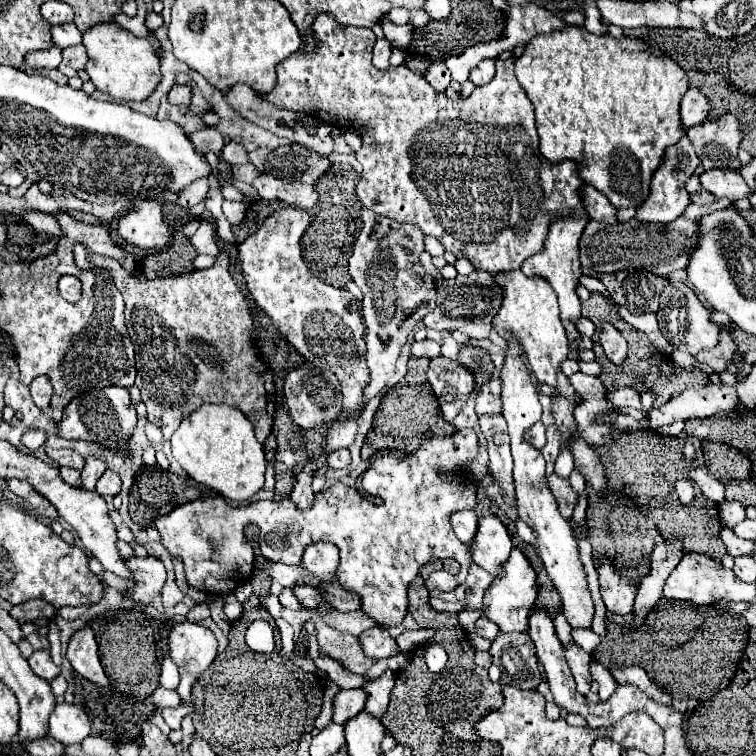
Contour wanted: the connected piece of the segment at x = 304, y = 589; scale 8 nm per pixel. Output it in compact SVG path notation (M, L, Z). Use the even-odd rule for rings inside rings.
M294 586L294 596L302 606L308 606L308 608L318 608L322 600L320 592L314 586Z

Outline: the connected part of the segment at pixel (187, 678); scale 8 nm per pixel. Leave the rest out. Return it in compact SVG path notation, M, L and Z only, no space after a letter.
M180 622L180 624L174 624L172 632L170 632L170 640L168 640L168 646L170 646L170 658L174 660L174 664L178 666L180 670L180 684L176 688L176 694L182 698L182 704L174 710L162 710L162 716L164 721L172 730L178 730L180 728L180 720L192 712L192 704L190 704L190 688L192 684L196 682L196 678L214 662L216 654L218 654L218 640L214 636L214 632L202 624L194 624L194 622Z

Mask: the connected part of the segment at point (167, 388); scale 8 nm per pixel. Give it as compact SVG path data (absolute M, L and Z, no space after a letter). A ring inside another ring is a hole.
M80 244L74 246L74 258L78 268L108 268L116 282L116 288L122 292L126 302L126 328L138 356L136 386L142 392L148 420L162 430L166 440L172 436L172 432L176 432L180 422L202 404L228 404L242 410L246 418L254 424L256 440L264 442L268 438L276 410L276 388L270 368L262 362L256 350L256 328L252 322L252 312L246 304L246 296L230 276L228 252L220 252L212 268L194 270L190 274L180 274L172 278L154 278L148 282L140 282L138 278L126 274L126 270L116 260L96 256Z

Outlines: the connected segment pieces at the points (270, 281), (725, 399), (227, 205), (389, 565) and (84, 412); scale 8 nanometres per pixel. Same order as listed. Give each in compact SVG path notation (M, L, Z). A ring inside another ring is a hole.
M278 210L266 218L256 234L238 246L238 254L246 286L256 304L272 318L274 326L308 362L330 370L340 380L344 410L348 410L348 418L334 422L326 430L326 440L322 444L310 444L310 448L306 448L308 458L314 460L314 456L324 456L340 448L350 448L354 444L358 420L364 406L362 392L370 382L370 370L366 364L366 326L362 320L362 306L352 298L348 290L334 288L310 272L300 246L300 238L308 226L310 216L306 210Z
M708 384L700 390L686 390L666 402L660 408L648 410L652 428L674 424L678 420L692 420L692 418L708 418L720 410L734 410L738 404L738 394L730 386L714 386Z
M225 200L222 205L223 213L232 225L238 225L246 216L247 206L243 201Z
M464 428L456 432L450 438L430 438L426 440L416 454L406 456L404 460L396 460L388 454L392 462L392 476L398 476L398 482L392 478L392 486L388 482L388 492L382 502L372 502L358 494L356 488L348 488L344 484L334 484L328 490L316 494L314 506L308 512L298 512L294 508L292 500L258 500L246 506L246 512L258 512L258 528L260 528L260 552L272 562L284 562L284 564L300 564L302 552L308 544L317 541L328 541L338 546L340 550L340 568L338 568L338 582L356 594L362 596L362 610L374 618L380 626L396 626L406 616L406 590L408 584L416 578L422 564L442 560L442 558L454 558L460 562L460 574L458 584L466 580L468 568L472 564L470 550L464 546L450 528L450 512L458 512L462 508L476 510L478 496L476 496L476 478L464 476L466 470L470 470L470 464L478 456L478 436L472 428ZM448 468L454 470L454 480L444 480L440 472L448 472Z
M110 386L110 388L90 390L86 394L80 394L68 404L62 410L62 420L58 422L58 438L98 442L110 450L124 450L126 454L130 454L136 424L138 424L138 416L130 402L128 390Z

